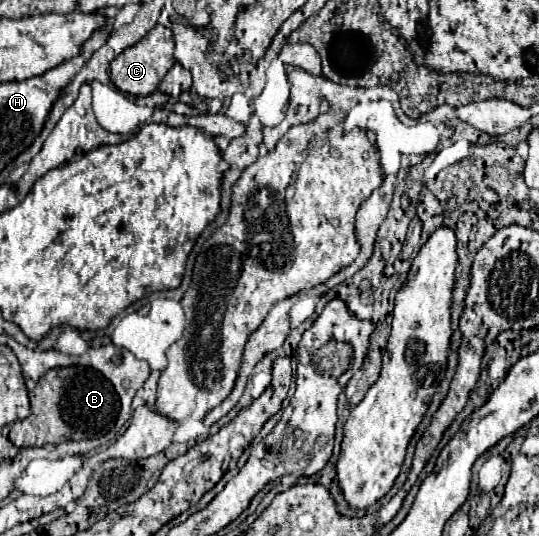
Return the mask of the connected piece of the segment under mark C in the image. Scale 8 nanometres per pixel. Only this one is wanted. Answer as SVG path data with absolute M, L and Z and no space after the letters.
M161 24L153 26L147 36L143 40L139 40L137 44L125 48L113 62L111 62L111 82L127 94L133 96L147 96L153 94L159 86L159 82L163 80L163 76L169 72L169 68L175 64L173 58L173 32Z

